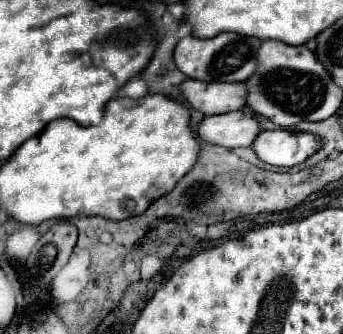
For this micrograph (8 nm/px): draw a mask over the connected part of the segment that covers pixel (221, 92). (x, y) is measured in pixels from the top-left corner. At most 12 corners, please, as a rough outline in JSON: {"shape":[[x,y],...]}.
{"shape":[[188,79],[180,89],[204,115],[222,115],[246,105],[244,83]]}

